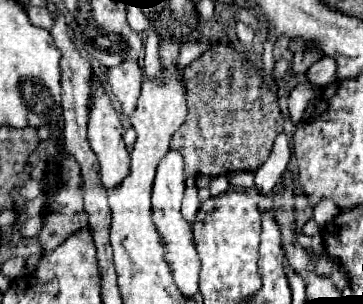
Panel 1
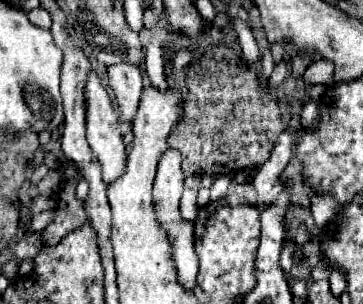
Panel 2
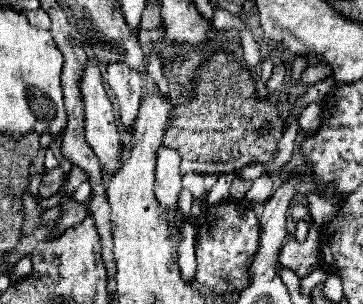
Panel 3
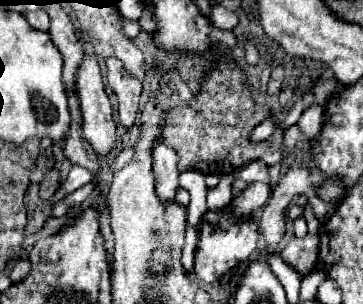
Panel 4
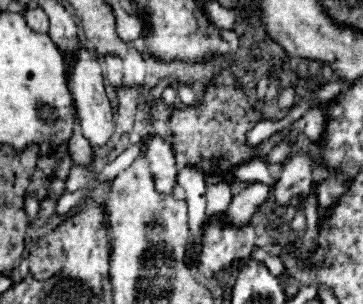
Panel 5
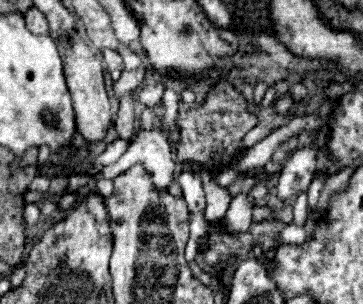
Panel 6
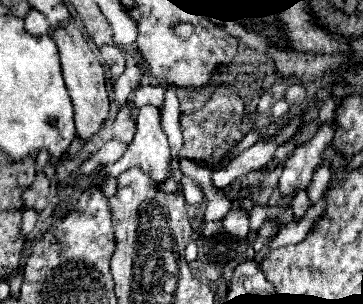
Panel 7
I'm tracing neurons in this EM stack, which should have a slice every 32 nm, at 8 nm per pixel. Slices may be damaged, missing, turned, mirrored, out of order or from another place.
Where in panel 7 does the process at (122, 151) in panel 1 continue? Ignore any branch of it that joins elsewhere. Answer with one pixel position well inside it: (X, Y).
(83, 75)

